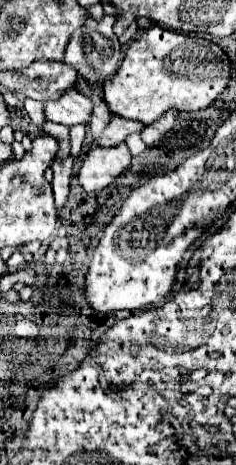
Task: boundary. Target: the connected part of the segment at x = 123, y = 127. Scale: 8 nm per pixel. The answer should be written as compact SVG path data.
M111 117L103 135L97 137L95 143L101 145L101 147L111 147L111 145L117 145L117 143L123 143L123 139L127 135L141 133L143 129L145 129L145 125L139 123L139 121L129 121L129 119L123 119L123 117Z

